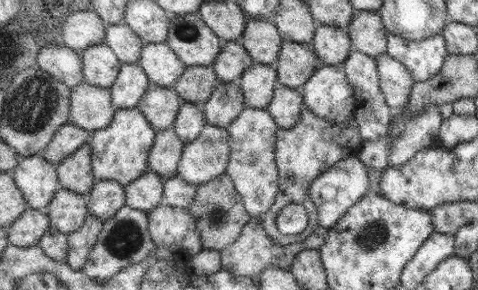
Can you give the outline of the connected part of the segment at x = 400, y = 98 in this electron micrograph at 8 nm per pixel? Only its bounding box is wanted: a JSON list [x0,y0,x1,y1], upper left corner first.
[374,53,412,110]

